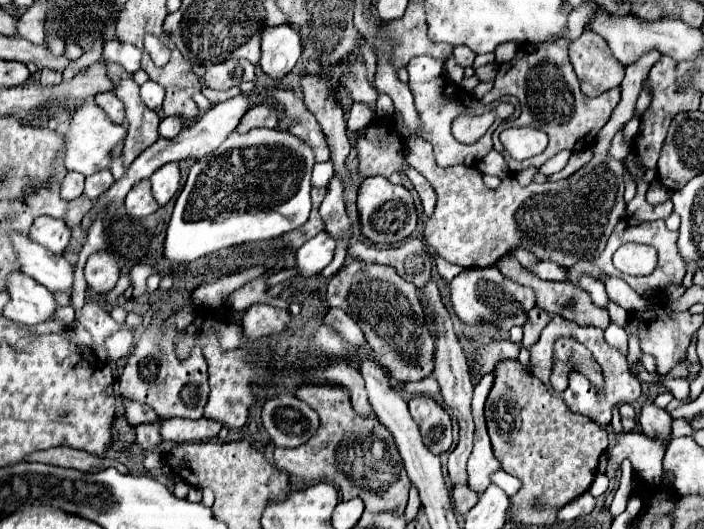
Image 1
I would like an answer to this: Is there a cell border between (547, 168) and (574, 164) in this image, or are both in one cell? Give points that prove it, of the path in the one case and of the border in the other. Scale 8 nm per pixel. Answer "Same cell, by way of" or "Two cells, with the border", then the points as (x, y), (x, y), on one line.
Two cells, with the border (548, 176), (564, 169), (572, 156), (572, 152)

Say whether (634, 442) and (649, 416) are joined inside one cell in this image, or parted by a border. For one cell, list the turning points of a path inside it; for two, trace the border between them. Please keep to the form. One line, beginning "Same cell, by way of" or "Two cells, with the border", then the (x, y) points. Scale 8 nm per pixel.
Two cells, with the border (639, 430), (641, 432), (644, 432), (644, 435), (646, 435), (647, 438), (653, 440), (660, 440), (667, 444)

